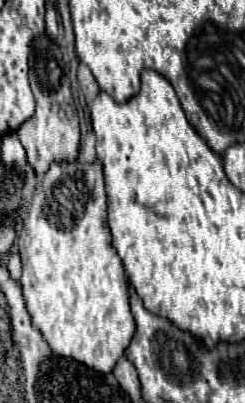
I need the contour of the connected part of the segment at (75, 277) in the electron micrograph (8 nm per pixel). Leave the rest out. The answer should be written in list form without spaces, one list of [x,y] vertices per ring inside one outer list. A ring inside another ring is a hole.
[[[79,159],[75,163],[53,163],[43,177],[41,189],[33,195],[25,229],[19,235],[19,255],[23,261],[23,275],[19,283],[33,325],[41,331],[57,355],[83,363],[99,373],[113,371],[117,359],[129,347],[135,329],[129,309],[125,269],[111,243],[111,231],[105,215],[107,201],[99,161],[93,165],[81,163]]]

